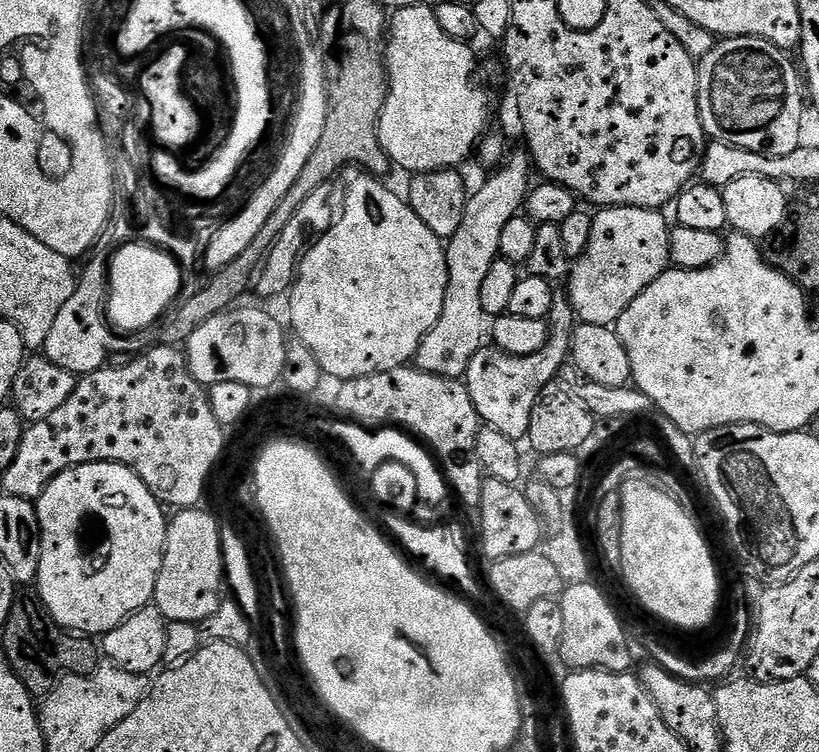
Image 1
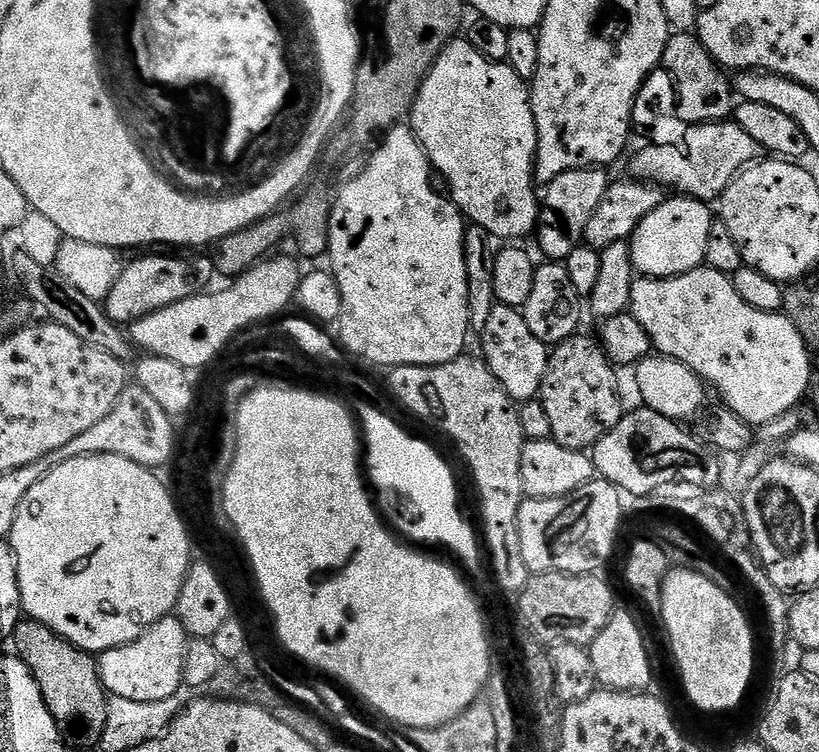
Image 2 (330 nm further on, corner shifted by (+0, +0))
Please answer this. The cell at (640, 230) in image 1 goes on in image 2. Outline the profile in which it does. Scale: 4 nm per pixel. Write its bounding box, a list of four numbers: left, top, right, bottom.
[630,195,714,280]

